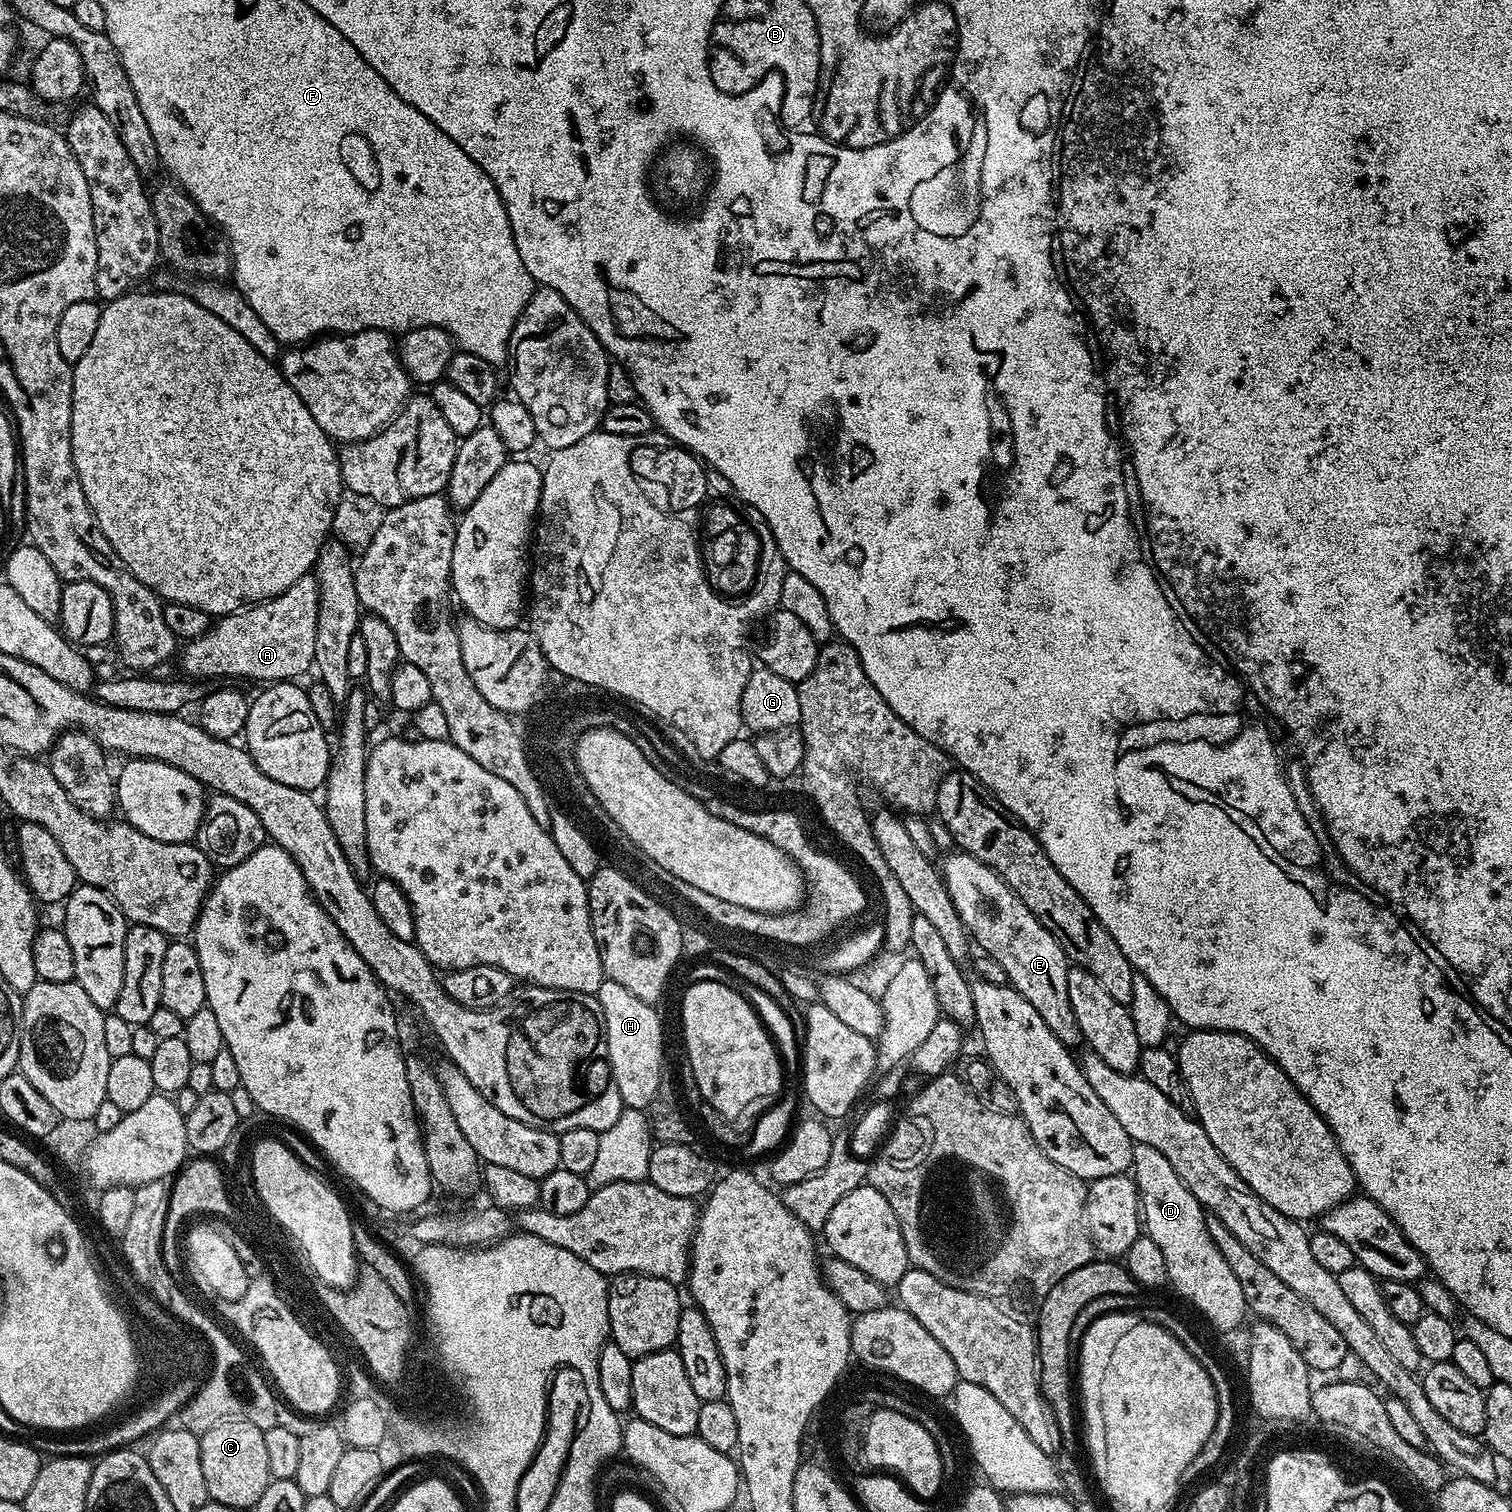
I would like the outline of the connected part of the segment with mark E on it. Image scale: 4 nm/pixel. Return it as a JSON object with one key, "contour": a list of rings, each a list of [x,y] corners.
{"contour":[[[959,850],[943,858],[944,884],[975,947],[980,947],[983,955],[1001,964],[1008,975],[1008,984],[1020,991],[1022,997],[1038,1010],[1039,1017],[1050,1026],[1058,1042],[1079,1045],[1082,1037],[1078,1018],[1074,1018],[1074,1006],[1070,1006],[1070,993],[1066,990],[1070,961],[1054,934],[1050,934],[1050,930],[1046,930],[1046,926],[1026,910],[1026,902],[1010,890],[1008,883],[993,868]]]}

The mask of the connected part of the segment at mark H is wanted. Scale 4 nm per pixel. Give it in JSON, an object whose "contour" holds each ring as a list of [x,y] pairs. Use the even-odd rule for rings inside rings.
{"contour":[[[605,978],[594,993],[602,1006],[604,1015],[604,1037],[608,1047],[608,1061],[612,1067],[612,1081],[622,1094],[625,1108],[646,1110],[658,1094],[662,1079],[660,1071],[664,1068],[664,1028],[660,1025],[660,1016],[653,1005],[642,998],[630,994],[626,986]]]}

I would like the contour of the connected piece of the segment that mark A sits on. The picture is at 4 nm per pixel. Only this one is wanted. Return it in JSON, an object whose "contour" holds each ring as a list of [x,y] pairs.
{"contour":[[[309,574],[298,578],[298,582],[294,586],[290,586],[282,594],[273,596],[271,600],[265,600],[261,603],[251,605],[247,608],[241,608],[239,612],[230,612],[226,616],[221,616],[206,630],[206,634],[202,634],[198,638],[187,641],[183,645],[182,651],[179,653],[178,661],[189,672],[187,675],[192,678],[204,678],[200,676],[229,676],[229,681],[240,682],[236,680],[264,680],[263,682],[292,682],[300,676],[304,671],[311,669],[314,664],[314,637],[318,635],[318,606],[320,605],[320,585],[316,582],[315,575]]]}

